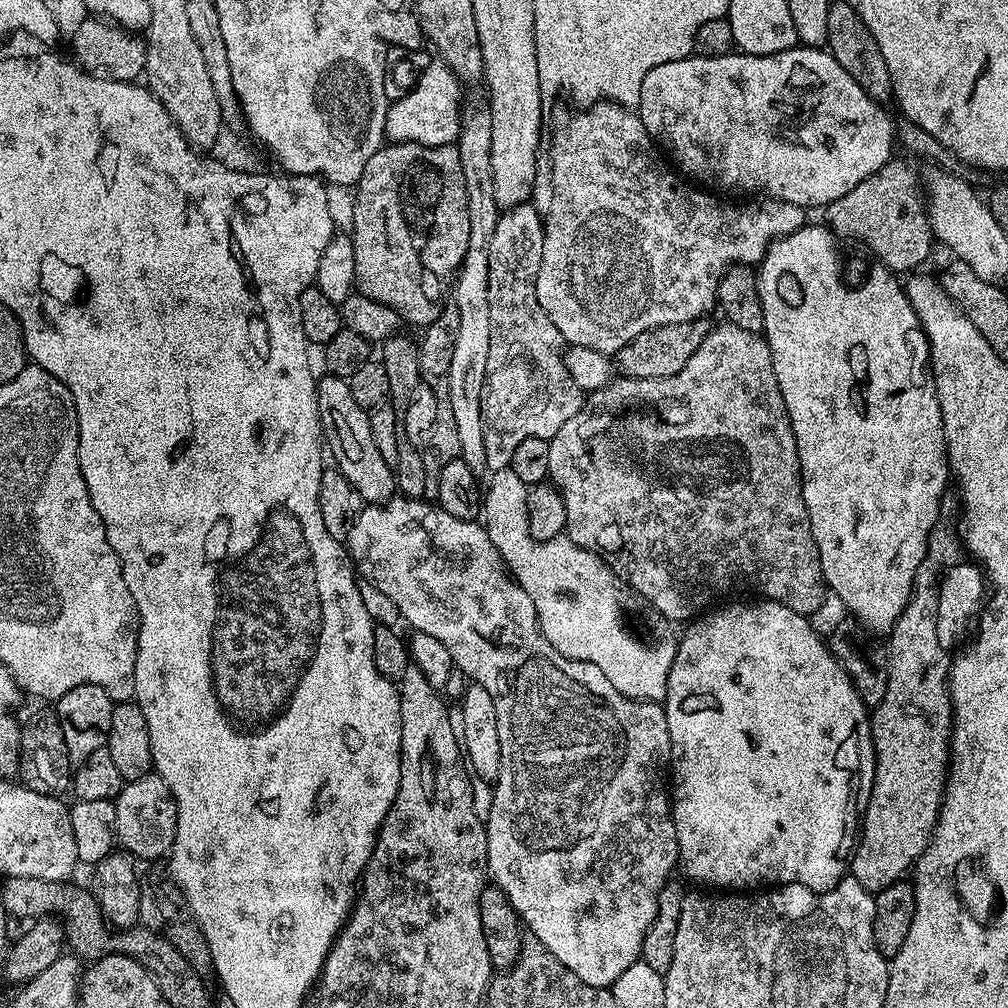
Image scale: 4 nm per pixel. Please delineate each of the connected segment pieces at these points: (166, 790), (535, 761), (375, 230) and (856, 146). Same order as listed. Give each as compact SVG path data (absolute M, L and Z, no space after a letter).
M149 774L127 781L114 803L116 839L125 853L131 854L137 861L156 860L171 853L176 837L176 803L170 786L166 786L162 777Z
M397 494L397 495L395 495L395 496L393 496L393 497L392 497L392 499L391 499L391 500L386 500L386 501L384 501L384 503L383 503L383 504L370 504L370 505L367 505L367 506L364 506L364 507L361 507L361 509L360 509L360 513L359 513L359 514L358 514L358 518L357 518L357 519L356 519L356 521L355 521L355 522L354 522L354 530L350 530L350 534L349 534L349 535L348 535L348 539L347 539L347 541L346 541L346 548L347 548L347 551L348 551L348 552L349 552L349 553L350 553L350 560L351 560L351 563L352 563L352 564L353 564L353 565L356 565L356 566L358 566L358 568L359 568L359 564L360 564L360 563L361 563L361 564L360 564L360 568L361 568L361 569L360 569L360 568L359 568L359 571L360 571L360 572L361 572L361 573L363 573L363 572L362 572L362 571L364 571L364 572L365 572L365 574L366 574L366 575L368 575L368 576L365 576L365 577L366 577L366 580L367 580L367 583L370 583L370 584L373 584L373 585L374 585L374 586L378 586L378 590L382 590L382 594L387 594L387 595L388 595L388 596L389 596L389 598L390 598L390 599L392 599L392 601L393 601L393 602L394 602L394 606L398 606L398 610L399 610L399 611L400 611L400 619L401 619L401 621L403 621L403 623L404 623L404 624L405 624L405 625L406 625L406 624L407 624L407 623L408 623L408 624L409 624L409 626L410 626L410 627L411 627L411 628L410 628L410 629L412 629L412 630L415 630L415 631L417 631L417 632L425 632L425 633L426 633L426 634L430 634L430 636L431 636L431 637L433 637L433 638L438 638L438 640L439 640L439 641L440 641L440 642L442 642L442 644L443 644L443 646L446 646L446 648L447 648L447 649L448 649L448 650L449 650L449 652L450 652L450 658L451 658L451 659L452 659L452 663L453 663L453 665L456 665L456 666L458 666L458 667L460 667L460 668L461 668L461 669L462 669L462 671L464 671L464 672L465 672L465 674L466 674L466 676L467 676L467 679L468 679L468 680L469 680L469 681L472 681L472 682L475 682L475 683L478 683L478 684L480 684L480 685L481 685L481 686L482 686L482 687L484 687L484 689L485 689L485 690L487 690L487 692L488 692L488 693L490 693L490 698L494 698L494 710L498 710L498 738L499 738L499 739L500 739L500 745L501 745L501 746L502 746L502 754L501 754L501 755L500 755L500 774L499 774L499 776L498 776L498 778L497 778L497 779L496 779L496 780L495 780L495 782L494 782L494 787L493 787L493 788L496 788L496 789L494 789L494 790L493 790L493 792L492 792L492 805L490 805L490 806L489 806L489 808L488 808L488 816L487 816L487 812L486 812L486 827L487 827L487 829L488 829L488 871L487 871L487 875L488 875L488 876L489 876L489 877L490 877L490 880L491 880L491 883L492 883L492 884L493 884L493 885L495 885L495 887L497 887L497 888L501 888L501 890L502 890L502 891L503 891L503 892L504 892L504 893L505 893L505 894L506 894L506 898L507 898L507 899L508 899L508 900L509 900L509 901L510 901L510 902L511 902L511 904L512 904L512 905L513 905L513 906L514 906L514 910L515 910L515 911L516 911L516 912L517 912L517 914L519 914L519 915L520 915L520 919L521 919L521 921L522 921L522 922L523 922L523 925L524 925L524 926L525 926L525 927L526 927L526 928L527 928L527 931L528 931L528 928L529 928L529 930L530 930L530 931L532 931L532 932L529 932L529 933L531 933L531 935L532 935L532 936L533 936L533 937L535 937L535 939L537 939L537 940L540 940L540 941L542 941L542 943L544 943L544 945L545 945L545 946L546 946L546 950L550 950L550 954L554 954L554 958L558 958L558 962L562 962L562 966L566 966L566 967L567 967L567 968L568 968L568 969L569 969L569 970L571 970L571 971L572 971L572 972L573 972L573 973L574 973L574 974L578 974L578 978L582 978L582 982L586 982L586 983L587 983L587 984L589 984L589 985L590 985L590 986L594 986L594 987L595 987L595 988L607 988L607 989L611 989L611 987L612 987L612 983L613 983L613 982L614 982L614 981L616 981L616 979L618 979L618 978L619 978L619 976L620 976L620 975L621 975L621 974L622 974L622 972L623 972L623 971L624 971L624 970L626 970L626 969L627 969L627 968L629 968L629 967L630 967L630 965L632 965L632 964L635 964L635 963L636 963L636 961L637 961L637 960L639 960L639 959L641 959L641 954L640 954L640 951L641 951L641 950L642 950L642 944L643 944L643 942L644 942L644 939L645 939L645 938L646 938L646 934L647 934L647 933L648 933L648 928L649 928L649 926L650 926L650 925L651 925L651 924L652 924L652 923L653 923L653 922L654 922L654 920L655 920L655 918L656 918L656 911L657 911L657 910L658 910L658 904L659 904L659 897L660 897L660 892L661 892L661 891L662 891L662 889L664 889L664 885L665 885L665 884L667 884L667 883L668 883L668 881L669 881L669 880L671 880L671 879L673 879L673 876L674 876L674 873L675 873L675 872L672 872L672 871L674 871L674 870L675 870L675 871L677 871L677 868L678 868L678 861L679 861L679 859L680 859L680 851L679 851L679 850L678 850L678 838L677 838L677 837L676 837L676 827L675 827L675 826L674 826L674 822L673 822L673 821L672 821L672 818L671 818L671 815L670 815L670 792L669 792L669 789L668 789L668 788L667 788L667 787L666 787L666 769L667 769L667 768L668 768L668 767L669 767L669 764L670 764L670 761L671 761L671 759L672 759L672 757L673 757L673 755L672 755L672 743L671 743L671 742L670 742L670 734L669 734L669 733L668 733L668 723L667 723L667 722L666 722L666 714L665 714L665 713L664 713L664 710L663 710L663 707L661 707L661 705L660 705L660 704L659 704L659 703L657 703L657 701L655 701L655 700L631 700L631 699L630 699L630 698L626 698L626 697L625 697L625 696L623 696L623 695L622 695L622 694L621 694L621 692L619 692L619 691L618 691L618 690L614 690L614 686L613 686L613 685L612 685L612 683L611 683L611 682L610 682L610 678L606 678L606 674L602 674L602 670L598 670L598 666L594 666L594 665L593 665L593 664L591 664L591 663L590 663L590 662L578 662L578 661L577 661L577 660L571 660L571 659L570 659L570 658L566 658L566 657L565 657L565 656L563 656L563 655L562 655L562 654L558 654L558 650L554 650L554 646L550 646L550 642L546 642L546 638L545 638L545 637L544 637L544 635L543 635L543 634L541 634L541 633L540 633L540 623L539 623L539 622L538 622L538 618L537 618L537 617L536 617L536 611L535 611L535 610L534 610L534 602L530 602L530 594L526 594L526 590L522 590L522 586L521 586L521 585L520 585L520 583L519 583L519 582L517 582L517 580L513 580L513 579L512 579L512 577L511 577L511 575L510 575L510 573L509 573L509 570L508 570L508 566L507 566L507 564L505 564L505 563L504 563L504 559L503 559L503 558L502 558L502 554L498 554L498 546L494 546L494 542L490 542L490 534L489 534L489 533L488 533L488 529L487 529L487 528L485 528L485 527L484 527L484 525L483 525L483 523L480 523L480 522L477 522L477 521L476 521L476 520L463 520L463 519L462 519L462 518L454 518L454 514L446 514L446 510L442 510L442 509L441 509L441 508L440 508L440 507L439 507L439 506L437 506L437 505L436 505L436 504L435 504L435 503L432 503L432 502L429 502L429 501L427 501L427 500L425 500L425 499L423 499L423 498L413 498L413 497L410 497L410 496L401 496L401 495L399 495L399 494Z
M385 143L376 151L374 158L366 162L366 170L362 170L362 178L354 185L356 201L352 204L352 229L350 235L354 246L354 262L356 263L356 288L359 295L369 296L374 302L384 304L395 310L401 321L409 320L412 324L427 326L438 318L446 303L450 292L450 285L460 271L460 263L470 242L470 214L466 210L466 182L462 178L462 162L458 159L458 150L455 146L422 146L421 144L394 144Z
M795 46L786 51L774 53L772 56L750 56L743 54L698 56L693 54L687 56L684 60L679 60L678 62L666 62L662 66L654 66L654 70L650 70L650 74L646 74L645 80L642 81L642 94L640 95L640 103L638 105L638 115L642 122L642 126L646 126L646 130L652 135L652 139L656 141L661 149L667 150L667 148L669 148L669 150L672 151L673 157L671 156L671 159L678 165L679 171L683 173L685 177L691 178L695 181L697 185L712 186L708 184L717 184L718 187L725 188L728 192L757 192L755 194L757 197L781 200L782 202L793 204L794 206L798 206L805 210L820 207L820 209L823 209L825 206L835 202L838 198L842 198L842 194L850 194L850 190L854 190L854 186L858 186L858 182L870 178L870 174L874 174L882 165L889 162L893 155L892 144L894 145L894 120L891 120L891 118L884 113L884 110L885 107L881 103L874 101L872 97L868 96L868 94L858 86L858 82L856 82L856 80L854 80L854 78L852 78L852 76L850 76L840 64L838 64L837 60L828 50L816 46Z

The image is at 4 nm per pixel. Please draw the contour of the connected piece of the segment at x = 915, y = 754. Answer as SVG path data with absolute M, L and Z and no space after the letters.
M937 526L928 536L928 553L924 561L916 571L916 581L912 587L912 597L908 599L906 610L896 620L888 640L888 652L892 657L886 660L886 675L888 681L884 687L884 697L878 707L871 709L872 721L872 745L876 751L876 769L874 770L874 782L870 790L868 804L862 813L862 827L858 833L858 843L850 857L850 876L870 893L877 893L896 881L903 881L909 875L910 869L918 857L924 853L926 846L932 837L932 831L936 828L936 819L940 816L940 807L944 801L944 786L948 783L948 766L950 763L950 749L952 747L952 696L948 692L948 672L952 668L956 636L960 636L968 628L968 619L975 617L981 611L986 600L986 576L983 571L966 555L966 549L958 535L957 529Z

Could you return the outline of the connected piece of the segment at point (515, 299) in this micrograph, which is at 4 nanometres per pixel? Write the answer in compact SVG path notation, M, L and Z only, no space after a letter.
M525 202L516 208L507 209L501 215L498 227L494 229L494 238L490 242L490 359L486 361L486 382L484 383L484 397L482 398L482 426L484 427L484 441L486 442L486 462L488 468L492 470L509 467L514 450L518 447L518 442L523 442L525 438L537 436L546 441L551 440L554 434L558 434L558 430L562 430L562 426L566 426L566 422L570 422L570 418L574 418L574 414L580 412L586 399L585 392L580 389L578 382L574 382L574 378L570 376L570 370L566 370L564 365L564 353L566 351L564 335L560 333L558 326L554 326L554 322L550 322L546 310L542 310L542 306L538 302L536 279L538 278L538 266L542 266L543 241L544 217L538 214L538 210L534 210L531 202Z

